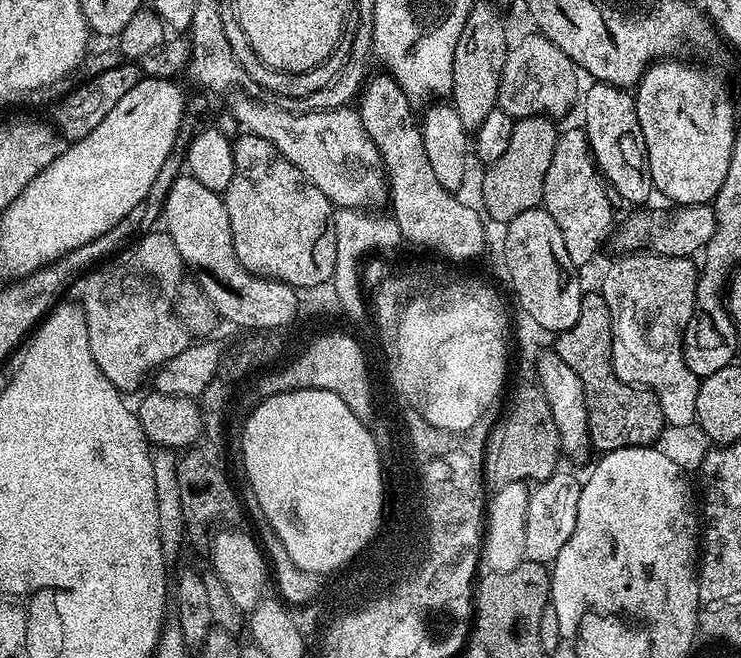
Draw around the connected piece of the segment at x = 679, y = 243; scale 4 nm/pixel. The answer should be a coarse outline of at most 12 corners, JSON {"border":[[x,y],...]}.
{"border":[[712,204],[663,216],[636,210],[617,227],[625,253],[695,257],[716,229]]}

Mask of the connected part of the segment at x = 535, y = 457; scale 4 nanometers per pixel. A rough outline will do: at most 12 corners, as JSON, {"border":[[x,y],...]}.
{"border":[[539,383],[517,386],[484,447],[489,485],[539,482],[562,460]]}

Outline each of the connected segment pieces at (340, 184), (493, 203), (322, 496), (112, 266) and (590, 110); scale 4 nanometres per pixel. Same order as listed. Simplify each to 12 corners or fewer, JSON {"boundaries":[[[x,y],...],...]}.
{"boundaries":[[[252,96],[232,116],[336,208],[385,203],[359,111],[298,112]],[[555,119],[513,123],[483,169],[480,200],[507,222],[541,207]],[[322,389],[266,397],[240,452],[263,523],[336,574],[376,528],[376,452]],[[163,230],[83,277],[90,354],[121,394],[190,343]],[[592,82],[582,127],[600,175],[632,206],[654,196],[635,95]]]}

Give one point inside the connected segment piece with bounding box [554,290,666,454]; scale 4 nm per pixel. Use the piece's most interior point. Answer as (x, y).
(620, 415)

